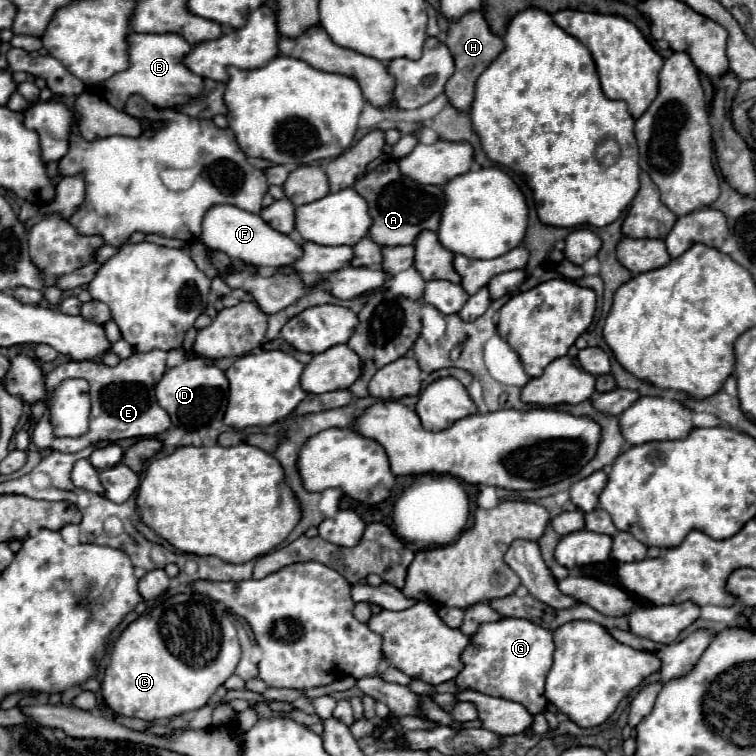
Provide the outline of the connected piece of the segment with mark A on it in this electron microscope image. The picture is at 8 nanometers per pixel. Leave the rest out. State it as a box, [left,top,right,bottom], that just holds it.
[353,161,445,247]

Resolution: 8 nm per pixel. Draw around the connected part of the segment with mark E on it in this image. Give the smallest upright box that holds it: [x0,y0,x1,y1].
[33,351,171,453]

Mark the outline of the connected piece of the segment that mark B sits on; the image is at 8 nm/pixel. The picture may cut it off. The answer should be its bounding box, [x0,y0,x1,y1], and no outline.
[95,33,203,111]

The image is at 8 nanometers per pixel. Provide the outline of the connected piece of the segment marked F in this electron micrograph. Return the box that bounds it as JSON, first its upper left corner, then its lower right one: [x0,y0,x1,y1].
[199,205,301,267]

